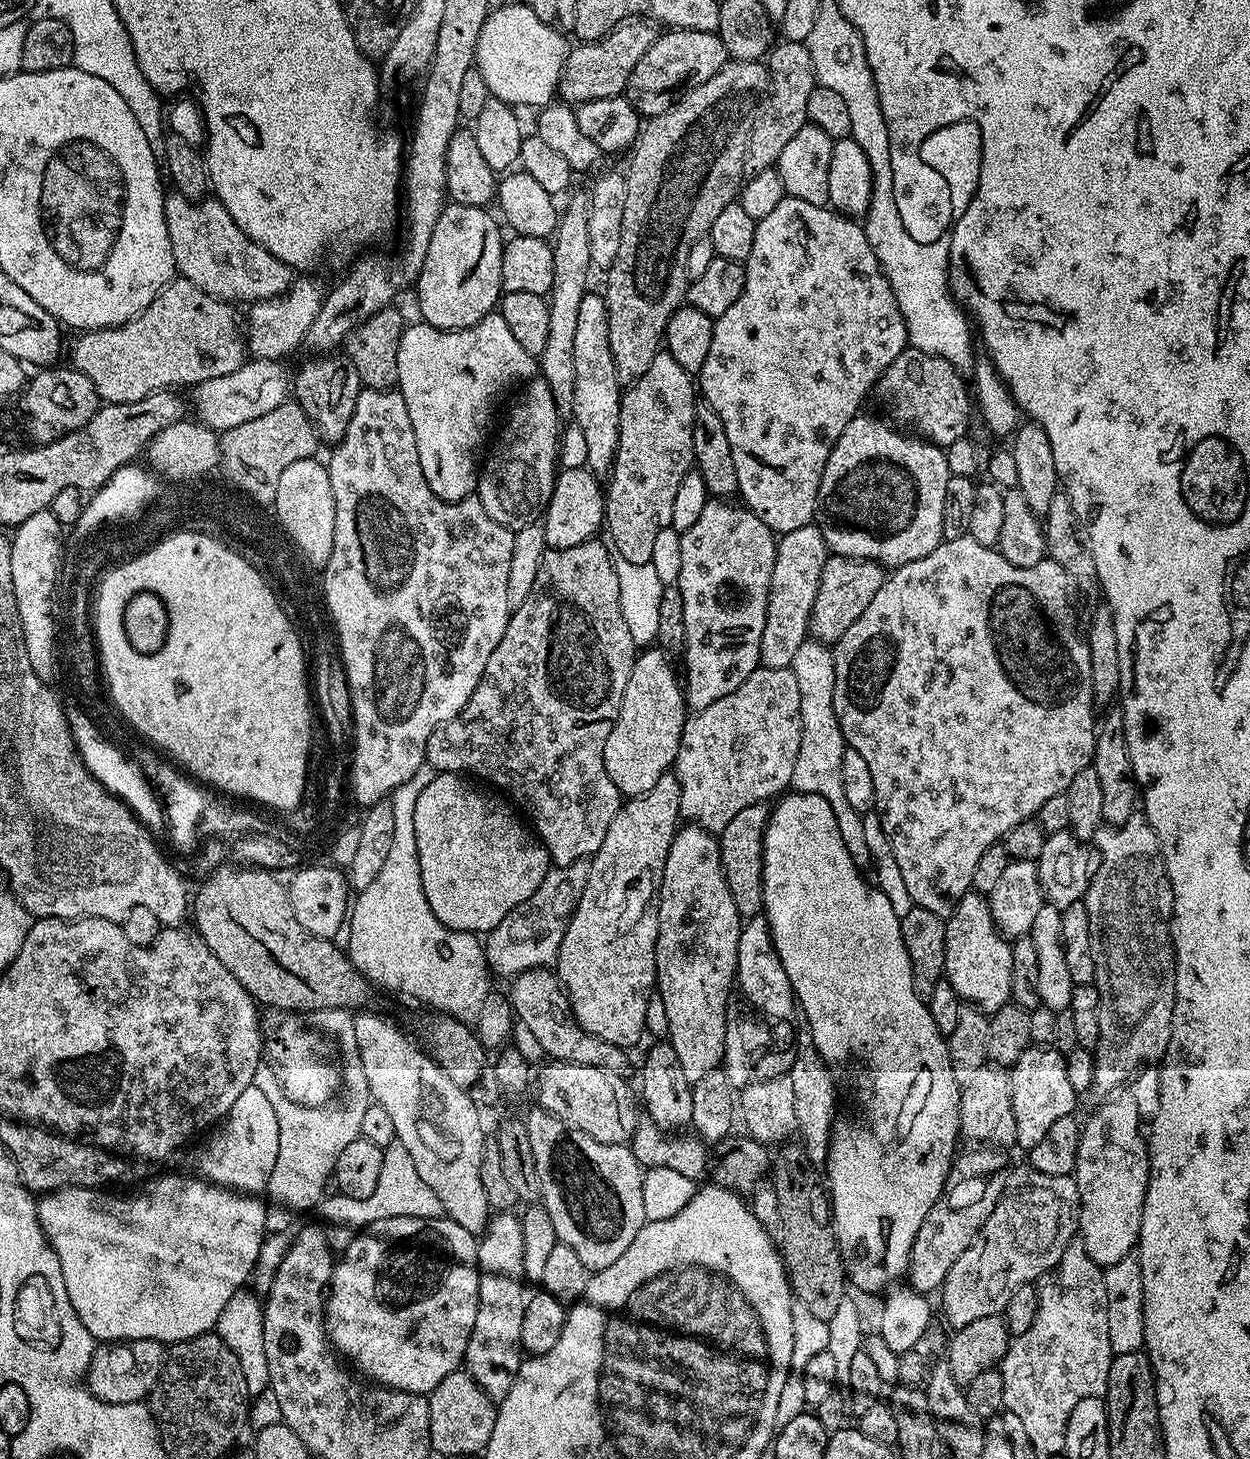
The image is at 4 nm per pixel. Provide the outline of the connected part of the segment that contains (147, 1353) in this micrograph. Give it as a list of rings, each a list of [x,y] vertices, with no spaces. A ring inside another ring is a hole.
[[[159,1340],[104,1342],[92,1355],[86,1383],[92,1396],[111,1404],[138,1404],[147,1401],[160,1381],[166,1348]]]

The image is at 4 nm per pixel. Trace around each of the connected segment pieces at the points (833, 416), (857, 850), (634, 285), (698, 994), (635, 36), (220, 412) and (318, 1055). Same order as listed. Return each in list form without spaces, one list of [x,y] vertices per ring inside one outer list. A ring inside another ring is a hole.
[[[785,195],[784,199],[778,202],[778,206],[774,206],[774,210],[766,214],[766,218],[756,222],[754,246],[750,250],[750,258],[743,261],[743,266],[744,285],[738,302],[734,302],[734,306],[730,306],[726,314],[715,317],[712,326],[714,338],[710,338],[710,354],[706,354],[706,362],[702,362],[702,370],[698,373],[698,392],[703,403],[709,404],[718,414],[718,418],[722,418],[722,426],[726,426],[730,454],[734,454],[734,466],[738,473],[739,499],[755,516],[762,518],[762,522],[766,522],[766,526],[770,526],[773,532],[783,534],[815,521],[816,499],[826,462],[830,458],[830,450],[834,450],[848,423],[861,411],[860,403],[875,389],[876,382],[886,370],[886,366],[890,366],[890,362],[894,362],[894,358],[898,358],[898,354],[902,354],[905,348],[909,347],[908,331],[902,318],[902,310],[898,310],[894,290],[890,290],[890,282],[884,276],[880,260],[874,254],[863,227],[855,219],[831,207],[814,206],[810,202],[802,202],[802,198]]]
[[[811,638],[804,640],[802,646],[798,646],[794,654],[794,662],[791,666],[794,678],[798,681],[798,698],[802,710],[802,746],[798,746],[798,759],[794,762],[794,774],[792,775],[791,787],[798,792],[818,794],[830,802],[830,810],[834,810],[834,818],[838,818],[838,834],[842,834],[842,842],[846,845],[846,851],[850,854],[854,866],[861,870],[867,869],[872,864],[870,846],[866,842],[866,830],[861,813],[850,806],[842,791],[842,758],[844,757],[844,735],[838,726],[838,718],[834,714],[834,652],[827,644],[821,644]]]
[[[781,39],[768,53],[767,64],[768,72],[761,61],[729,59],[714,78],[706,78],[706,82],[685,92],[670,110],[647,117],[630,149],[632,161],[624,176],[626,206],[622,210],[622,243],[618,246],[618,258],[606,270],[608,285],[602,288],[608,311],[610,354],[621,385],[630,386],[650,370],[650,362],[661,351],[668,320],[685,303],[689,282],[686,254],[690,254],[690,246],[707,236],[714,218],[737,199],[746,172],[771,169],[790,138],[808,123],[806,98],[810,98],[818,85],[807,43]],[[767,88],[768,97],[756,112]]]
[[[684,826],[677,831],[674,842],[670,846],[670,854],[666,854],[666,866],[664,867],[664,877],[660,883],[660,909],[658,910],[658,938],[656,939],[656,983],[658,985],[658,995],[662,1002],[666,1002],[666,1022],[668,1023],[667,1039],[672,1045],[674,1054],[678,1054],[678,1063],[682,1065],[682,1070],[691,1084],[697,1084],[702,1078],[706,1078],[711,1072],[717,1071],[721,1067],[724,1059],[724,1039],[728,1029],[728,991],[733,991],[736,979],[736,959],[738,958],[738,938],[740,937],[740,926],[742,919],[739,910],[736,909],[734,898],[731,897],[730,890],[727,889],[726,880],[723,877],[722,862],[719,861],[719,842],[713,833],[705,828],[695,826]]]
[[[644,18],[622,20],[609,36],[595,42],[580,42],[569,51],[558,96],[565,104],[579,106],[586,102],[594,102],[594,98],[610,98],[621,95],[628,87],[630,70],[638,66],[638,58],[650,50],[658,35],[655,23]]]
[[[249,359],[234,374],[222,374],[222,378],[210,378],[191,389],[192,404],[196,407],[195,419],[216,428],[242,426],[242,422],[254,422],[262,414],[270,414],[290,396],[290,376],[284,373],[283,363],[275,360]]]
[[[280,1018],[276,1025],[266,1036],[266,1056],[270,1059],[271,1067],[276,1069],[276,1077],[282,1086],[284,1093],[288,1095],[296,1104],[301,1104],[303,1108],[322,1108],[331,1105],[332,1095],[339,1093],[342,1088],[342,1068],[335,1059],[328,1057],[329,1041],[311,1027],[307,1028],[300,1018]]]

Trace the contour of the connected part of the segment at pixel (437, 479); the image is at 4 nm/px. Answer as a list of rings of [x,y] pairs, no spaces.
[[[496,310],[482,318],[482,322],[453,332],[438,330],[423,322],[415,323],[405,327],[398,342],[398,391],[406,402],[410,426],[414,426],[418,458],[430,490],[443,500],[466,500],[477,491],[478,457],[489,439],[488,425],[494,420],[494,414],[486,414],[486,410],[489,410],[490,404],[498,404],[497,400],[488,400],[490,386],[500,376],[514,376],[516,364],[526,362],[526,350],[522,350],[510,326],[506,326],[506,318],[502,318]]]

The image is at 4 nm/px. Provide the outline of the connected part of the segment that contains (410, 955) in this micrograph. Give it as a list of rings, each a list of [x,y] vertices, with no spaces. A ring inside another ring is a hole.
[[[427,766],[419,768],[409,780],[402,782],[402,786],[398,786],[390,797],[394,810],[394,842],[390,842],[390,854],[386,857],[386,863],[378,873],[378,878],[374,878],[374,882],[370,882],[366,890],[359,892],[351,905],[350,919],[346,924],[346,936],[348,932],[346,951],[348,957],[352,959],[353,966],[373,985],[381,984],[392,992],[401,992],[412,1000],[421,1000],[422,1003],[429,1004],[437,1013],[468,1022],[479,1014],[483,999],[490,991],[488,964],[498,975],[505,978],[521,976],[531,968],[548,968],[555,965],[568,920],[582,898],[582,890],[586,890],[589,861],[579,860],[573,864],[549,867],[546,878],[542,878],[542,886],[538,886],[538,890],[534,890],[534,894],[530,894],[530,898],[526,898],[522,906],[510,910],[510,914],[506,914],[506,918],[502,918],[502,922],[498,922],[498,926],[494,926],[494,930],[487,933],[485,940],[488,941],[483,948],[473,933],[456,932],[438,922],[422,890],[418,842],[414,838],[414,802],[418,794],[422,794],[422,790],[430,786],[433,775],[433,769]]]

